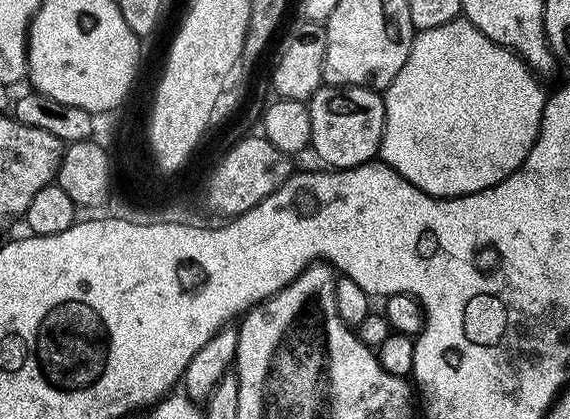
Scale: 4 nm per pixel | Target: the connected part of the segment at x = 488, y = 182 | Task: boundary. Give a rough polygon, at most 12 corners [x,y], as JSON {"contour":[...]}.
{"contour":[[469,21],[420,30],[380,160],[432,197],[520,169],[547,89]]}

